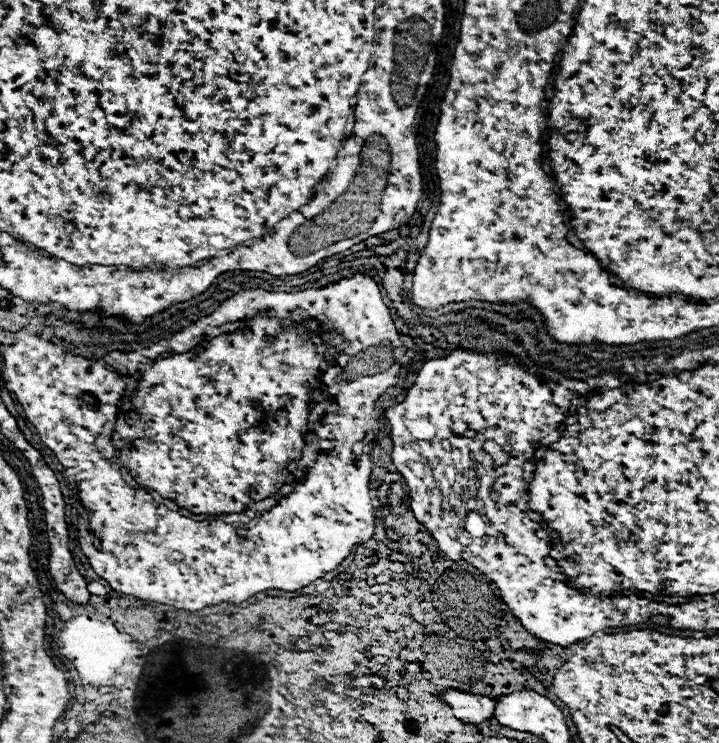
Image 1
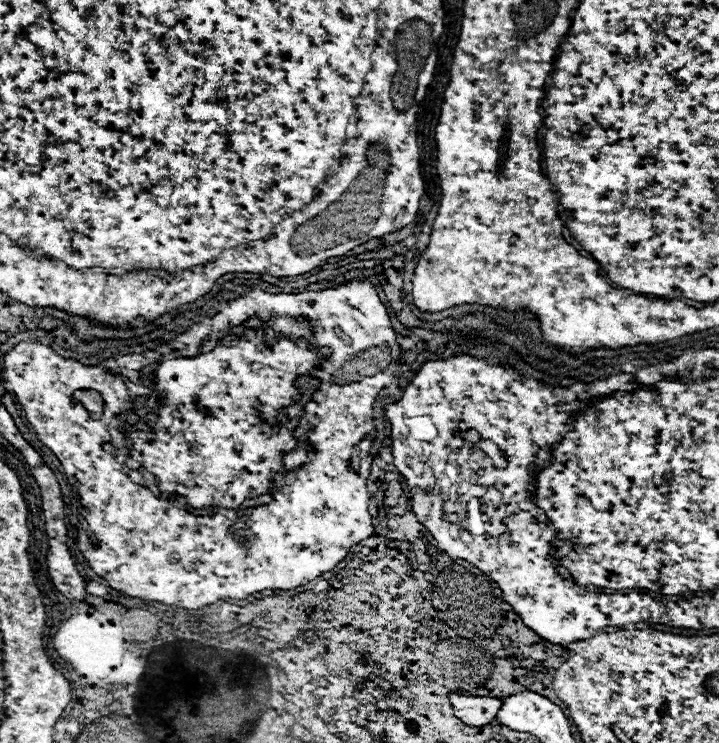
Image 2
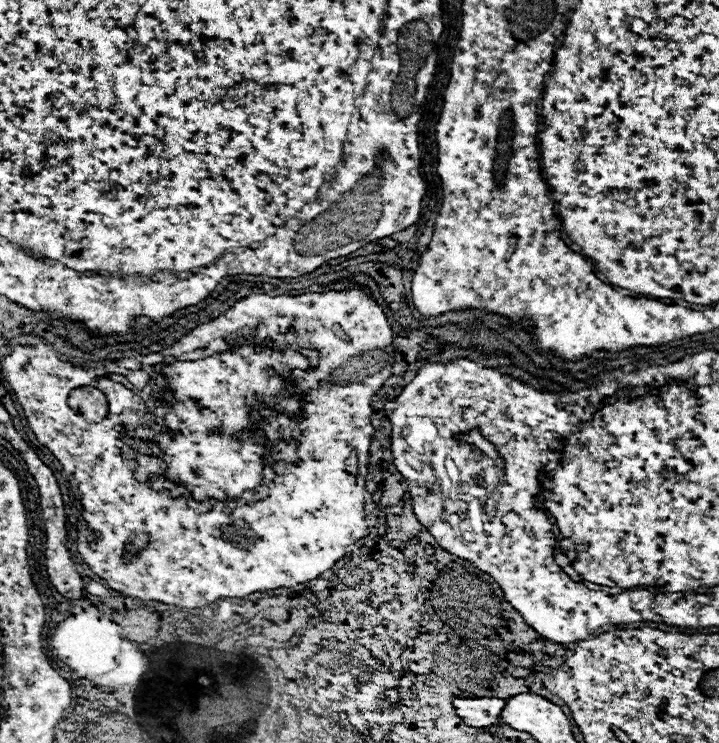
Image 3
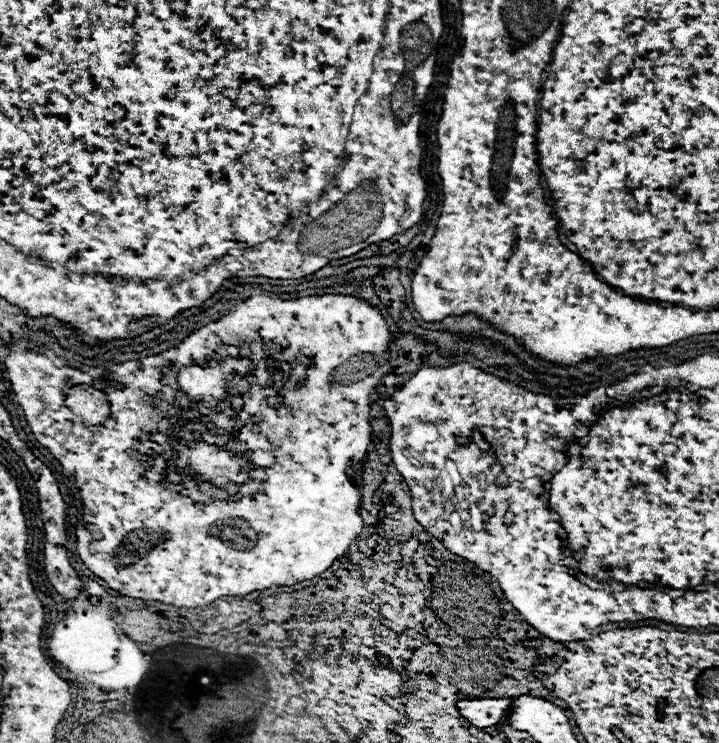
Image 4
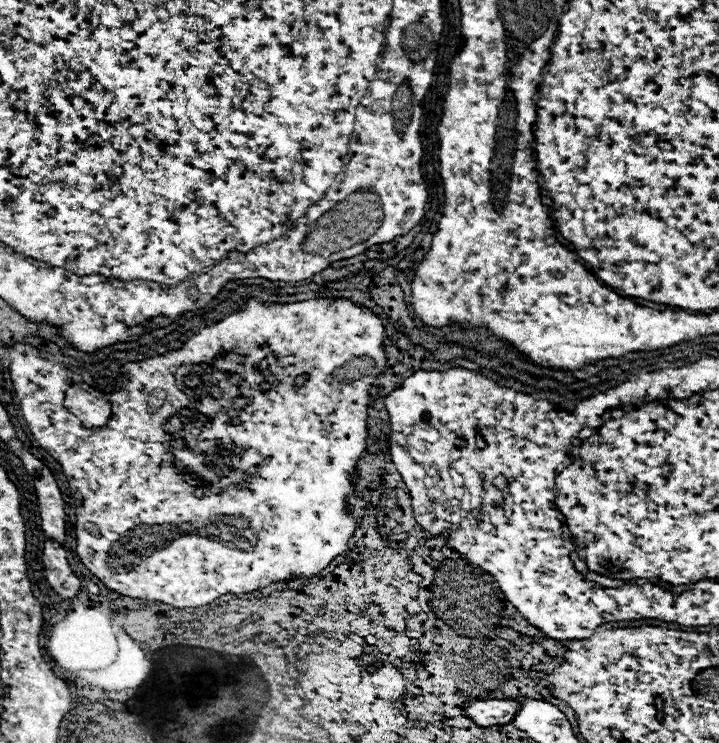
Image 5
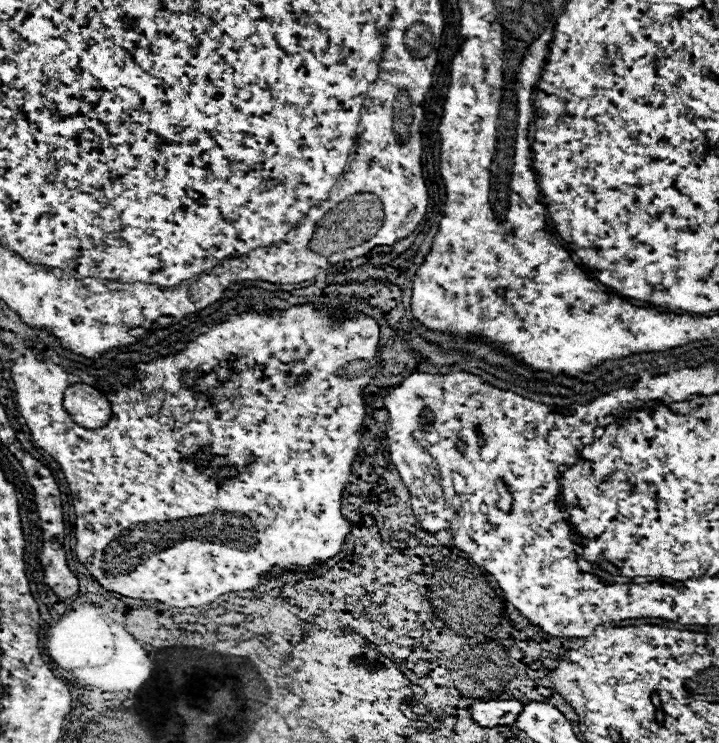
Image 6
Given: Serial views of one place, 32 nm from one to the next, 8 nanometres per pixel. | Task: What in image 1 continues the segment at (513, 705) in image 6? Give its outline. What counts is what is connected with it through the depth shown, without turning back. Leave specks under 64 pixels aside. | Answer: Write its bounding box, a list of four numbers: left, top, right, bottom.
[444,690,496,724]

